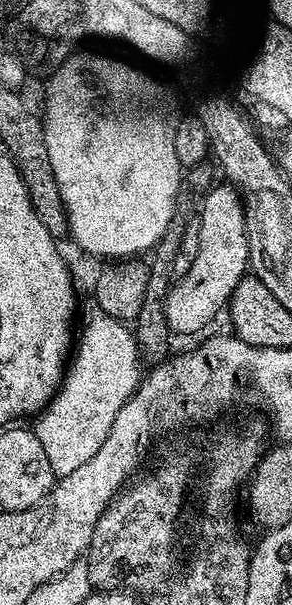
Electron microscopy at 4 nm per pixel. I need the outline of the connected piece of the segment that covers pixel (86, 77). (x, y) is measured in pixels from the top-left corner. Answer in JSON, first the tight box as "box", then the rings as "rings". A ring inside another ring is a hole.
{"box":[41,50,185,260],"rings":[[[81,50],[78,53],[68,53],[67,57],[56,65],[59,67],[56,68],[55,75],[52,76],[51,83],[47,86],[47,103],[43,106],[43,118],[41,117],[45,148],[49,152],[49,164],[53,172],[53,180],[57,180],[59,195],[67,213],[70,241],[75,241],[85,253],[92,254],[95,258],[131,260],[136,256],[143,256],[139,254],[145,253],[144,255],[146,255],[155,249],[155,246],[165,234],[169,220],[173,220],[175,206],[178,204],[181,195],[179,185],[182,182],[184,185],[185,182],[185,174],[177,160],[177,148],[175,147],[175,128],[177,125],[175,106],[171,103],[170,96],[149,75],[142,74],[137,67],[130,66],[129,63],[122,62],[119,58],[110,58],[107,54],[99,54],[95,58],[93,51]]]}

